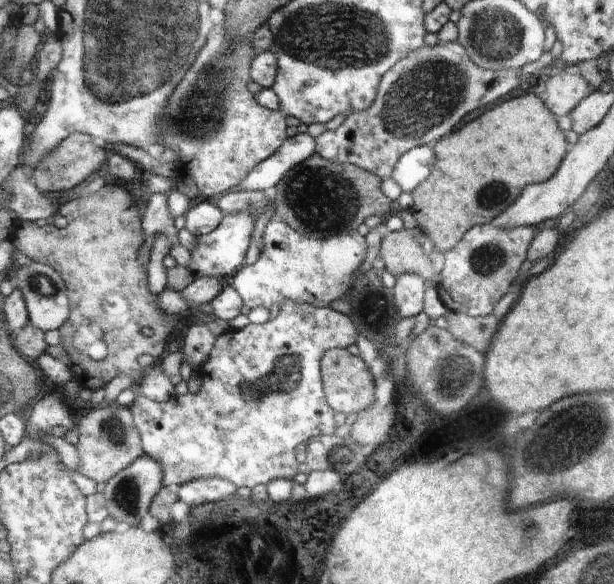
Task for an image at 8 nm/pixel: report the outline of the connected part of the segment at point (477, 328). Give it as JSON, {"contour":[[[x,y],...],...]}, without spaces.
{"contour":[[[447,311],[443,316],[448,321],[447,330],[462,344],[474,347],[483,355],[486,354],[496,330],[502,319],[490,313],[485,317],[471,317],[467,314]]]}

